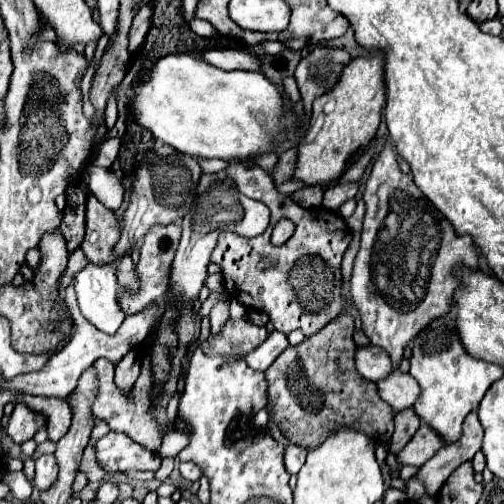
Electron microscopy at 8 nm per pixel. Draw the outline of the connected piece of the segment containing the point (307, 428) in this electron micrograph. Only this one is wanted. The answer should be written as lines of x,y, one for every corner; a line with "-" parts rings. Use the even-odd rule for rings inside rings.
341,314
299,346
289,346
271,368
265,370
267,394
273,400
273,420
293,444
315,448
339,426
355,426
371,436
379,432
391,436
393,410
379,398
377,386
359,376
355,368
357,346
353,342
353,332
353,318

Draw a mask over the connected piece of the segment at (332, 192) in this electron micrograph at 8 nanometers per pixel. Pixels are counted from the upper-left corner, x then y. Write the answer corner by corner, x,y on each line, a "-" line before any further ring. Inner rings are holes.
333,184
325,190
325,198
323,198
323,208
329,208
333,212
337,212
341,208
343,202
347,202
349,198
355,198
359,192
359,184

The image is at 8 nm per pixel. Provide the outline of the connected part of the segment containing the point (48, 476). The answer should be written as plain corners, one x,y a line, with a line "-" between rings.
41,454
35,460
35,486
39,490
47,490
57,478
57,462
51,454

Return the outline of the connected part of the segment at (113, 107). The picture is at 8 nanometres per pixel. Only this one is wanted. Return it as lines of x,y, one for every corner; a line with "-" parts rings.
114,89
110,93
110,96
108,98
107,106
105,109
105,121
106,121
106,128
107,130
111,130
117,119
118,119
118,108
117,108
117,103
116,99
114,97

